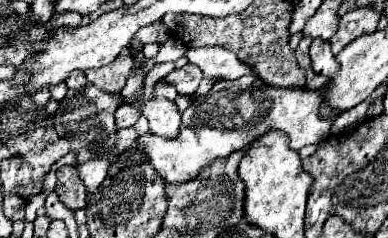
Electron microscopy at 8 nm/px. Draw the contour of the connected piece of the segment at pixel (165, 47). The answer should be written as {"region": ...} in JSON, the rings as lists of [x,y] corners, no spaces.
{"region":[[[171,37],[168,39],[164,44],[160,46],[159,53],[154,58],[147,58],[144,57],[144,66],[142,66],[142,71],[145,75],[151,70],[151,68],[156,63],[161,62],[176,62],[179,58],[184,56],[187,51],[187,46],[182,45],[183,43],[179,45],[178,40],[176,38]]]}

